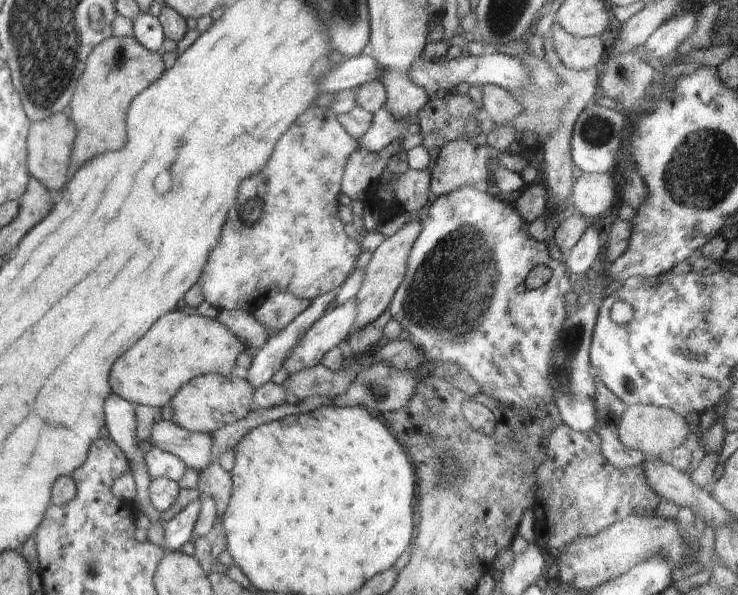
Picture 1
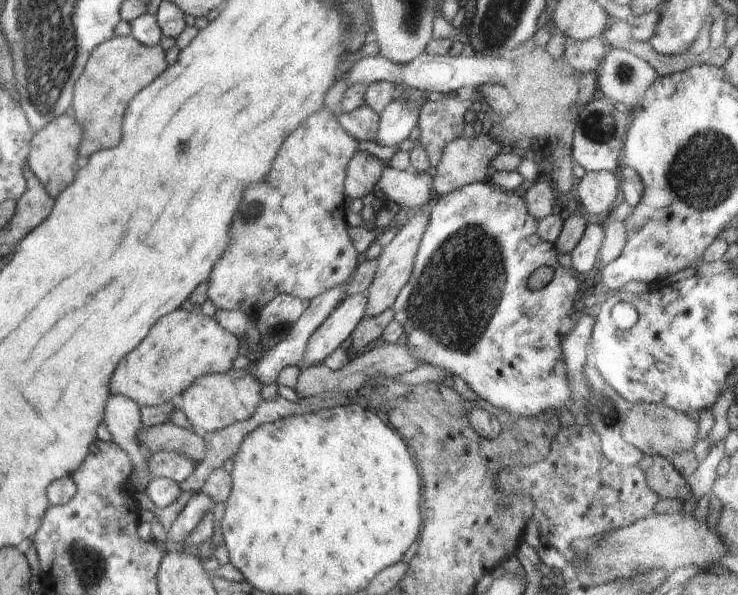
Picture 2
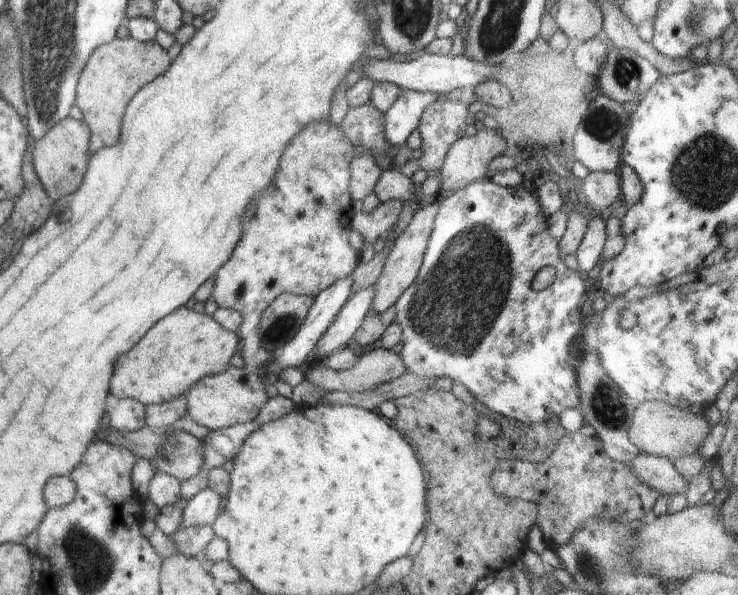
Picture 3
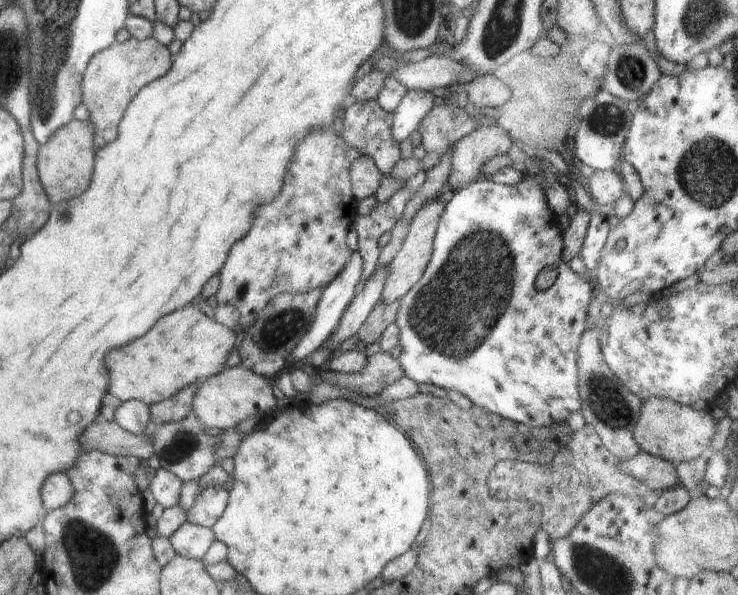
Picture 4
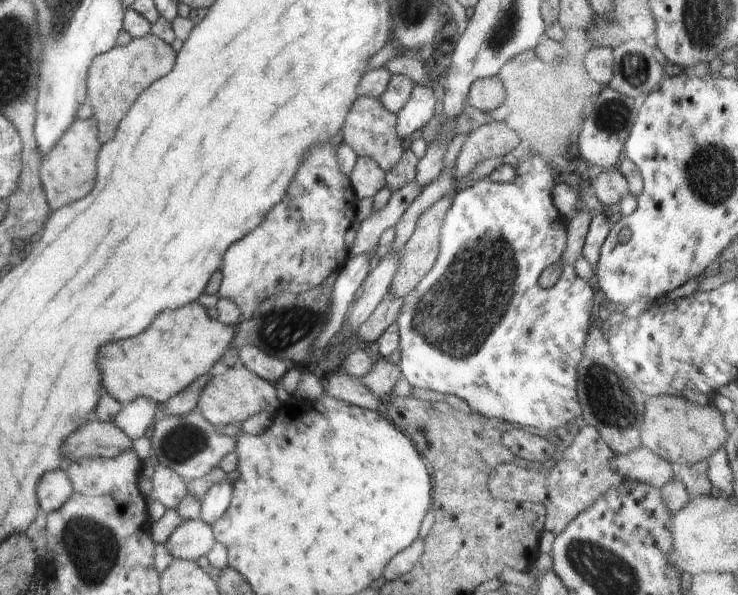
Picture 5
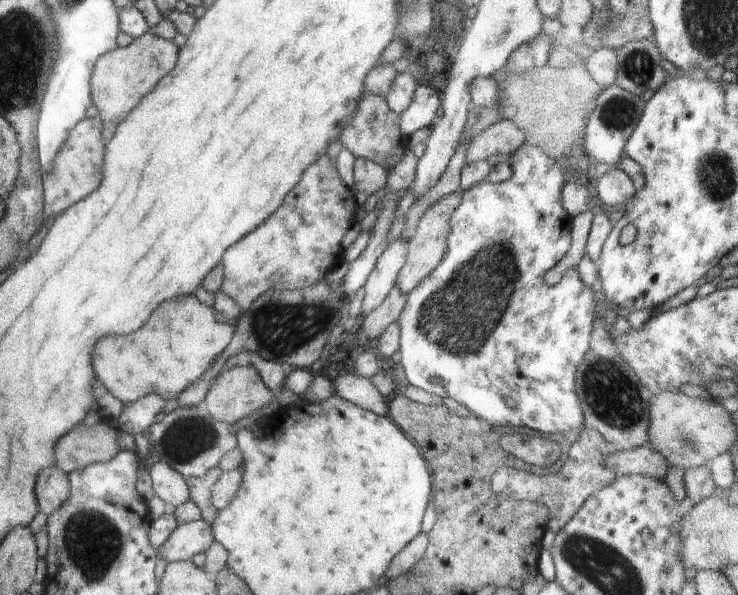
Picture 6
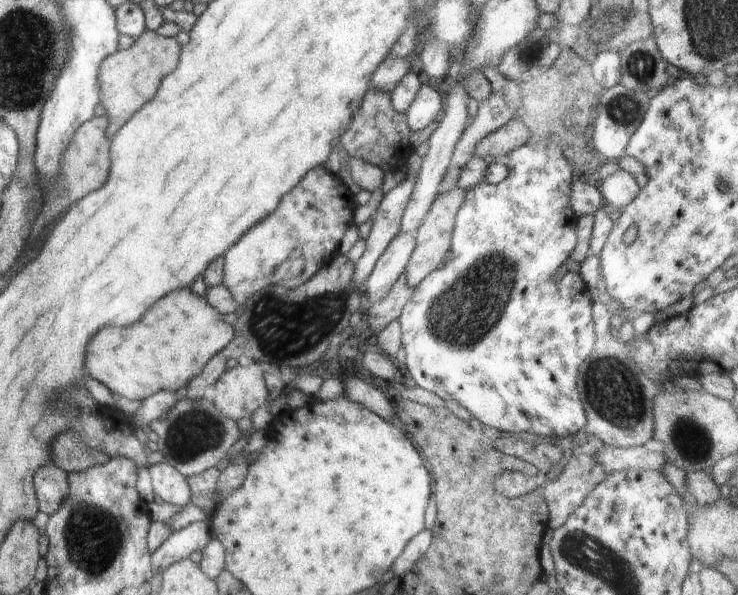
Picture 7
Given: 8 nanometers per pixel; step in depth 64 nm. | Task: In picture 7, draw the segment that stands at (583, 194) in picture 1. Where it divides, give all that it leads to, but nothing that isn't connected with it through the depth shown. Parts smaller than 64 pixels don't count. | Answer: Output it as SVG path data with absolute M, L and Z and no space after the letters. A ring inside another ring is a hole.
M618 169L604 179L599 190L605 207L622 210L638 196L640 186L629 172Z

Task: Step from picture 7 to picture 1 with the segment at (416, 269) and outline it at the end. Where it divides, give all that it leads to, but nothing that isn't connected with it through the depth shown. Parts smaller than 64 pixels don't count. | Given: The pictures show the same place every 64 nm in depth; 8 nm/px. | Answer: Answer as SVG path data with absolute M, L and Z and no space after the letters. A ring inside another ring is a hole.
M414 215L414 220L406 223L392 236L387 236L382 244L374 250L372 258L365 266L366 272L364 272L362 286L360 286L360 290L355 296L356 304L358 304L358 314L354 318L350 334L360 330L362 326L370 324L372 320L376 320L389 308L390 301L394 298L394 293L400 288L404 276L406 276L408 256L410 256L410 250L412 250L414 242L416 242L416 237L420 236L420 232L422 232L422 222Z

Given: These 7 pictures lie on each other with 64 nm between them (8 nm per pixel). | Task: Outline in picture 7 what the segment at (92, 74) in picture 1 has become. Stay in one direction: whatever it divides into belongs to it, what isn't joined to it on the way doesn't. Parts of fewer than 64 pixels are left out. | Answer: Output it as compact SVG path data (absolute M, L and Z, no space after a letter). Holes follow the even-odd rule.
M145 29L130 48L119 48L114 54L102 59L98 82L100 82L100 104L104 106L105 116L108 118L106 129L108 139L114 138L118 130L124 126L124 122L132 118L134 112L138 112L144 102L152 102L152 96L156 96L162 79L176 70L180 51L181 45L175 37L162 36L156 31Z

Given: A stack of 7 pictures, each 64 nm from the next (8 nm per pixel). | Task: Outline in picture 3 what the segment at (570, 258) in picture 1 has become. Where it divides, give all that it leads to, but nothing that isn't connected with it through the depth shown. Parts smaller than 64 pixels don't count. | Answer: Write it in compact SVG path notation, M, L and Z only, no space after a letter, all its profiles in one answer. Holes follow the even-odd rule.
M595 216L588 222L575 256L580 273L592 279L602 261L602 250L604 250L608 234L606 234L606 222L600 216Z

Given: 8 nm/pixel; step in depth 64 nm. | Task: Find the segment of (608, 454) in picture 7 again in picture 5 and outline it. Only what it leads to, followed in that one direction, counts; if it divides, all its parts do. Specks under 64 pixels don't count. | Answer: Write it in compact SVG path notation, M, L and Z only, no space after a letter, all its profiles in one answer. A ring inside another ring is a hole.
M638 448L624 456L618 454L610 461L610 466L623 479L644 482L660 489L676 475L675 466L650 452L648 448Z

